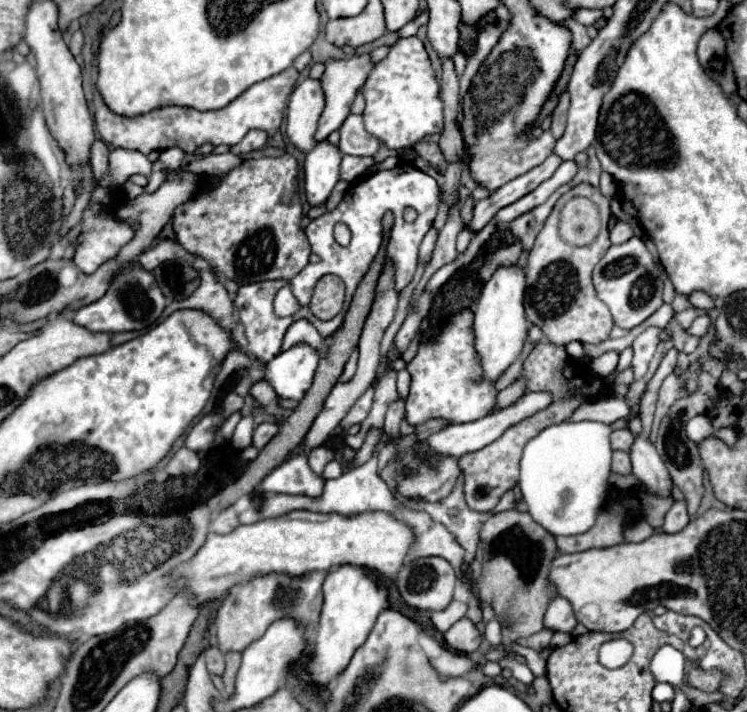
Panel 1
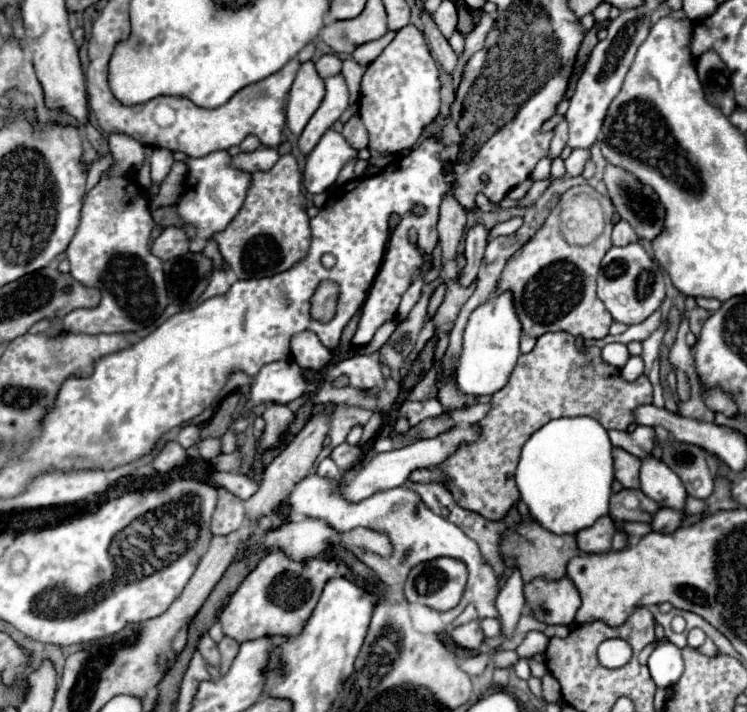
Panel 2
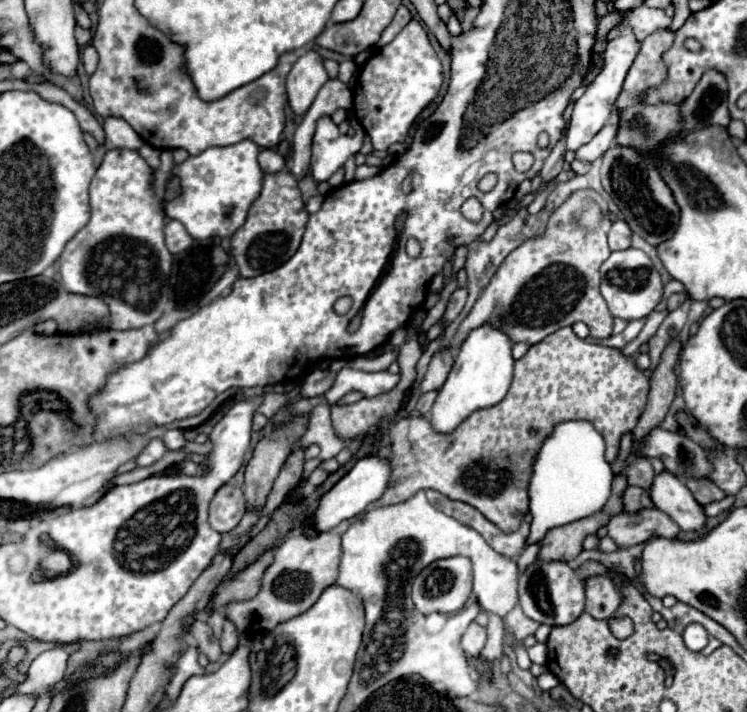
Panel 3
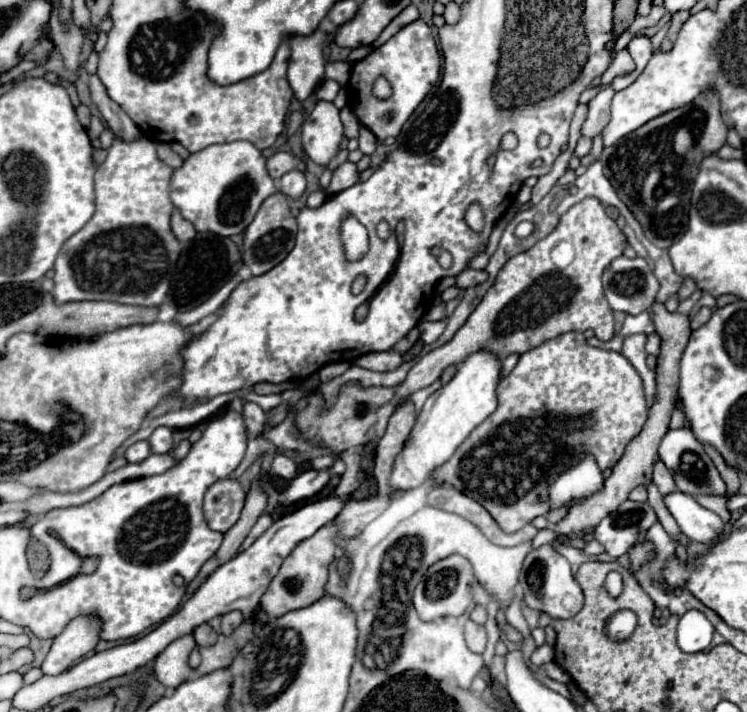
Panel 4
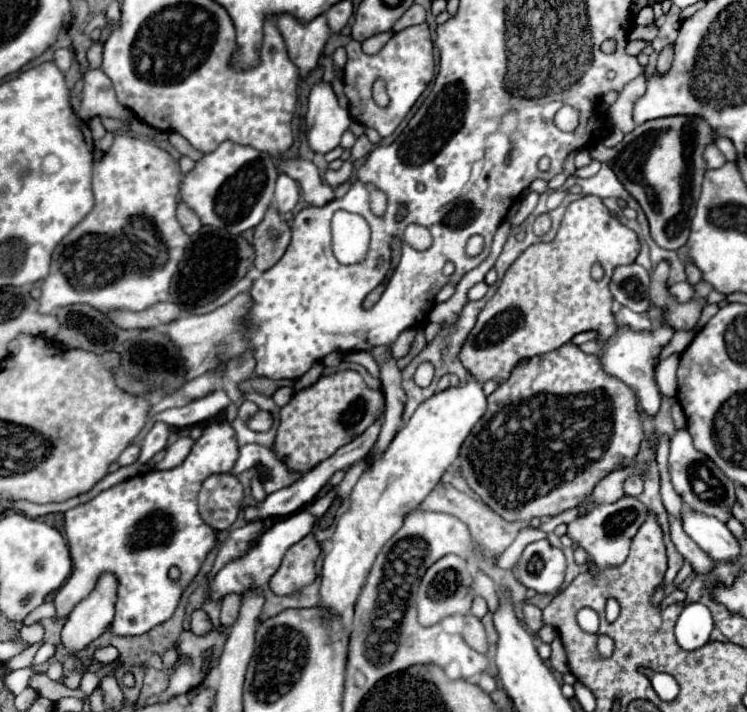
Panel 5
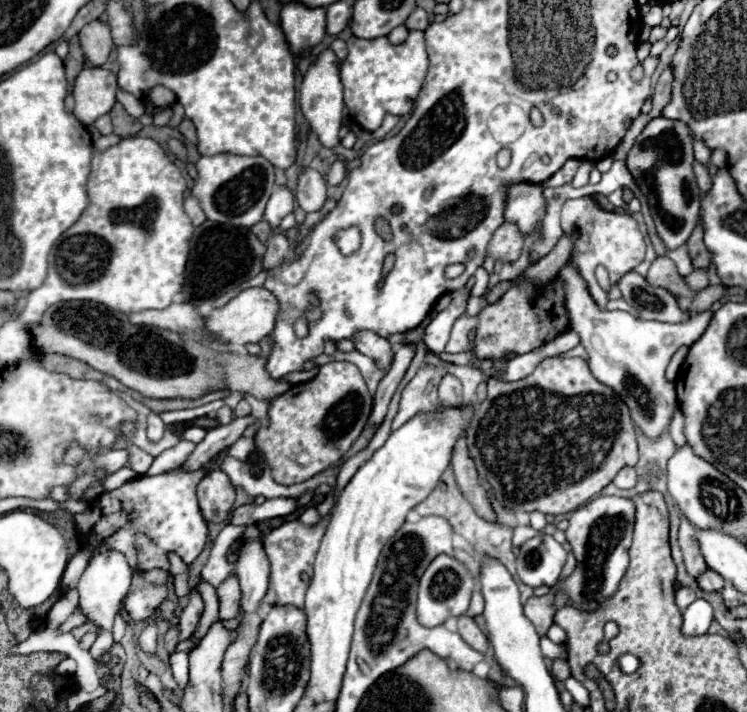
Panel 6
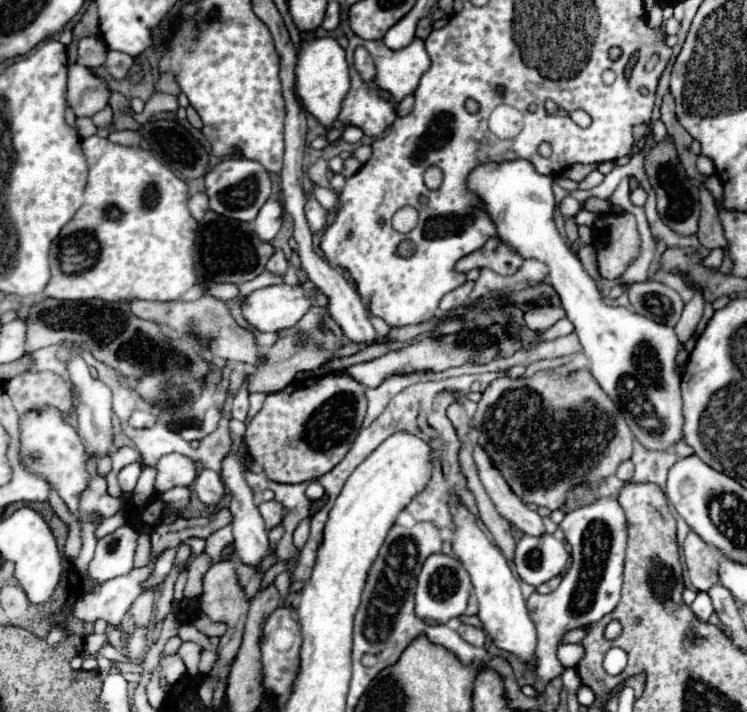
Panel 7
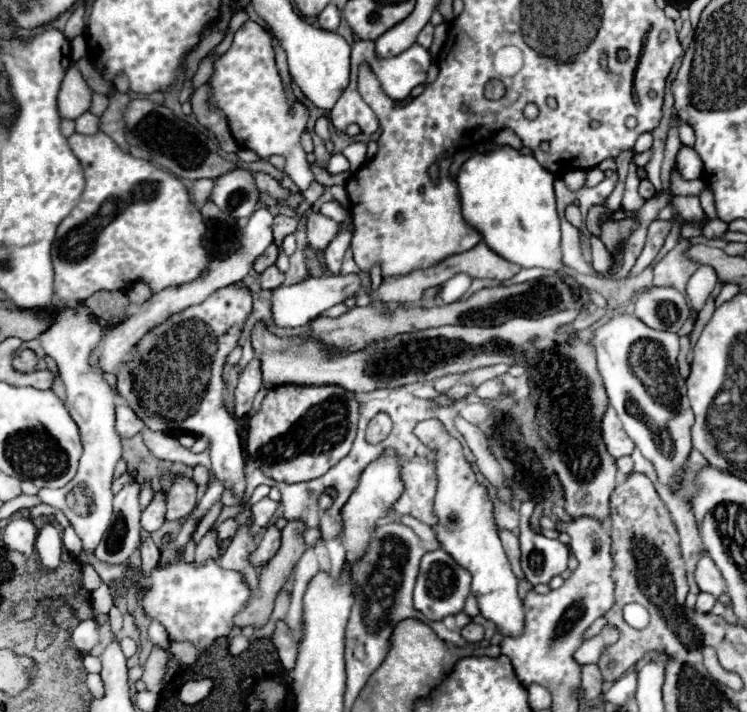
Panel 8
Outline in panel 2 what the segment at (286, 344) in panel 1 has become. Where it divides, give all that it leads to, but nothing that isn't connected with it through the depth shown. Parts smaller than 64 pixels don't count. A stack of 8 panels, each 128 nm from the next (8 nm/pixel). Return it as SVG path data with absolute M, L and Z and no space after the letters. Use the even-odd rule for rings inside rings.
M314 332L296 334L292 338L290 346L292 346L294 360L300 368L322 370L332 360L332 352L320 344L320 340Z

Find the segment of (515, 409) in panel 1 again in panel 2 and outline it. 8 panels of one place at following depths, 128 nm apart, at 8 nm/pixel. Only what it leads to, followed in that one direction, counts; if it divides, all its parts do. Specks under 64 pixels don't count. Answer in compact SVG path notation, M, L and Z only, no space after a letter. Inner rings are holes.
M468 426L468 428L452 428L446 430L442 434L438 434L436 438L428 438L428 440L418 440L410 446L398 448L398 450L390 450L390 452L380 452L374 454L370 462L366 462L354 478L348 480L348 484L340 490L342 498L348 502L362 502L366 498L370 498L376 492L384 492L396 486L404 486L404 482L408 480L410 472L416 468L430 468L432 464L440 464L440 460L444 460L446 456L450 456L462 442L468 440L476 440L476 426Z

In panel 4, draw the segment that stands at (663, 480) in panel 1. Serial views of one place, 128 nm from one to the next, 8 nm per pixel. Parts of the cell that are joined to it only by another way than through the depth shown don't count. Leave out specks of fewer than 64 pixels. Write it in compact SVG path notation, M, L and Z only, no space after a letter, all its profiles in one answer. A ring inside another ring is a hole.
M674 492L664 498L670 514L676 518L680 530L696 542L710 544L716 536L722 534L724 522L714 512L700 506L692 496Z

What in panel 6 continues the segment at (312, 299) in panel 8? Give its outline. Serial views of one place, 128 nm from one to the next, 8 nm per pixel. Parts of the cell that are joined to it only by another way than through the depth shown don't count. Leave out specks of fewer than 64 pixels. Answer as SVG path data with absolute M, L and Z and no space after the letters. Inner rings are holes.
M248 288L248 290L240 292L234 300L230 300L224 308L218 308L214 312L208 311L206 328L208 328L208 332L216 334L222 344L260 342L264 336L268 336L274 330L278 310L280 310L278 298L270 290L266 290L266 288Z

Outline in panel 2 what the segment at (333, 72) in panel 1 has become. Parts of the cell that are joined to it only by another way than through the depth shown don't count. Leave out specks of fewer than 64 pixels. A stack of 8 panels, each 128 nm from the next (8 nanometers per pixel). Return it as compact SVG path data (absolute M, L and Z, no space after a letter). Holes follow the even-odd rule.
M342 74L326 78L326 96L298 138L298 148L304 156L308 156L312 152L312 148L318 144L320 136L328 128L332 128L332 124L342 116L342 112L346 108L348 108L348 86L346 86Z

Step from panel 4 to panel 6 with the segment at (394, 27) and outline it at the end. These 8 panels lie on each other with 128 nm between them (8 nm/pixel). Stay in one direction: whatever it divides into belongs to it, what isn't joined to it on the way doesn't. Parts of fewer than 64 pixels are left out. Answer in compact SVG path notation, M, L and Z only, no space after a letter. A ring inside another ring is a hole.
M416 8L410 16L408 16L408 20L406 20L406 26L410 28L410 30L426 30L428 28L428 14L422 10L422 8Z

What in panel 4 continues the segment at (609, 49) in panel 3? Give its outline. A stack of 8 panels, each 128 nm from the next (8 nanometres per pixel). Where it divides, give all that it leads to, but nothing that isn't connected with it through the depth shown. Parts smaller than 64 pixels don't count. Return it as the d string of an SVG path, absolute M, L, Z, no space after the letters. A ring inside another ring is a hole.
M606 86L588 104L588 118L582 126L582 136L594 138L596 134L600 134L606 128L606 124L610 120L610 102L612 102L612 98L614 98L614 90L612 90L612 86Z

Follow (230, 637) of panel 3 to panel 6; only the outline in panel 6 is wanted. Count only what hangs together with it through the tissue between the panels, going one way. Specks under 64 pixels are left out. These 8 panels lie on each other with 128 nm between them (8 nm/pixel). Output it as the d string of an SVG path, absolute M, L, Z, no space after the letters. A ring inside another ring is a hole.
M236 576L226 578L220 586L218 586L218 600L220 600L220 618L222 620L232 620L236 618L238 610L240 610L240 584Z

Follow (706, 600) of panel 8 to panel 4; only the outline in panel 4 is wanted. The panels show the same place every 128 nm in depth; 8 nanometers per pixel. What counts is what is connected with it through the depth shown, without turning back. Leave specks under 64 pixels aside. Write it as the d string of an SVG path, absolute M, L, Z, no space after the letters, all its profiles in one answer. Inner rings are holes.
M688 610L678 622L678 646L684 652L702 652L710 646L714 626L700 610Z

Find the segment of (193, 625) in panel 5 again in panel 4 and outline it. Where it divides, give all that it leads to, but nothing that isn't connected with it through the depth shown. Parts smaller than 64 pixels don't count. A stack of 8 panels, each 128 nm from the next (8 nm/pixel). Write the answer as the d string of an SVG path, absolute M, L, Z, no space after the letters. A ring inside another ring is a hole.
M208 622L196 626L194 632L192 632L192 636L194 636L194 640L196 640L198 646L210 646L210 644L214 644L216 638L218 638L218 634L212 630L212 626L210 626Z

